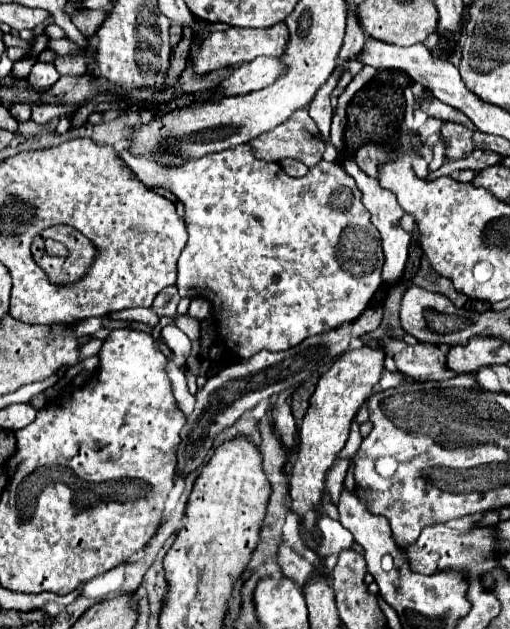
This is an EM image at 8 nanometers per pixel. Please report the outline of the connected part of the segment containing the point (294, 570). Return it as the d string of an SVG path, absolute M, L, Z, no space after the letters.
M281 541L279 549L277 549L277 563L279 567L283 569L285 575L291 575L301 587L307 583L307 579L313 577L315 573L315 567L305 559L301 557L299 553L295 553L285 541Z

